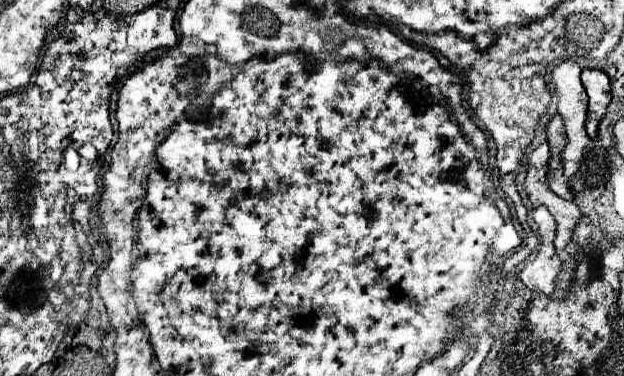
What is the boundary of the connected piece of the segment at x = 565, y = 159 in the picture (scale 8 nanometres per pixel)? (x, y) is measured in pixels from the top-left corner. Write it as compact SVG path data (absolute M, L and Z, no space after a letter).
M566 59L560 65L556 65L550 73L550 87L554 89L554 95L558 97L558 113L564 119L564 129L566 129L566 147L562 151L562 165L564 165L564 177L570 177L576 173L576 167L580 163L582 151L588 145L588 135L584 131L584 119L586 119L586 95L584 95L584 87L580 83L580 65Z

